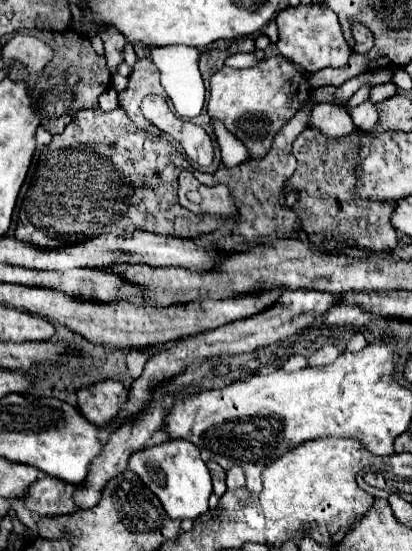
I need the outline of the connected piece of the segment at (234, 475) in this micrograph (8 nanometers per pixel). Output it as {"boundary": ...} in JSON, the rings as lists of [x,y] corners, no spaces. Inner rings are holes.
{"boundary":[[[230,467],[230,469],[226,471],[226,483],[228,483],[230,489],[242,487],[242,485],[246,483],[246,477],[244,477],[242,469],[240,469],[240,467]]]}

